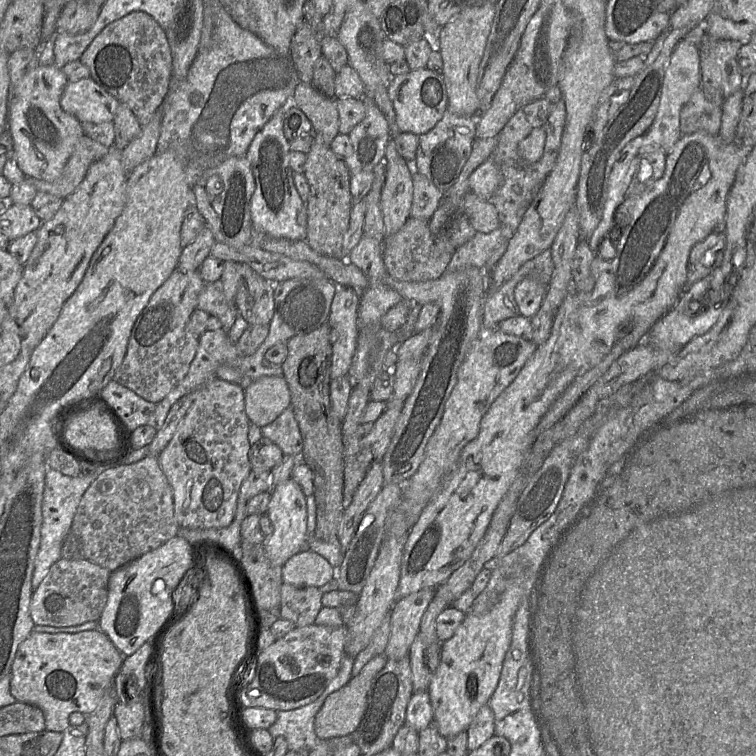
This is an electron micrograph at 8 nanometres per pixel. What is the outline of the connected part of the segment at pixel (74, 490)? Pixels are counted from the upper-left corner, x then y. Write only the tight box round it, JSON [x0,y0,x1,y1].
[32,459,116,591]

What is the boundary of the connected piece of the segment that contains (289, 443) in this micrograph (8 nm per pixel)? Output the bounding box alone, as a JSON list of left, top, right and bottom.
[261,407,303,459]

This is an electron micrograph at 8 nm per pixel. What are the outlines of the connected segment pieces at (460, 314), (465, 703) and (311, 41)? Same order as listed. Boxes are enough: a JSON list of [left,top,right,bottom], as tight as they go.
[[382,268,489,484],[428,576,525,738],[291,20,321,84]]

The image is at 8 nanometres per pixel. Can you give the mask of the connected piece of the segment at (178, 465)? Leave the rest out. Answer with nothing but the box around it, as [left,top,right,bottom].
[158,377,252,529]

